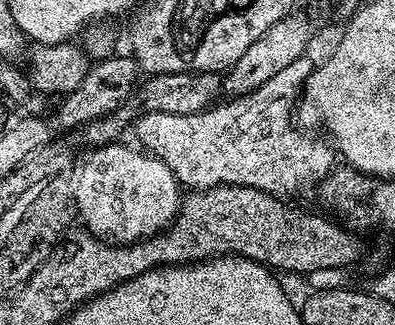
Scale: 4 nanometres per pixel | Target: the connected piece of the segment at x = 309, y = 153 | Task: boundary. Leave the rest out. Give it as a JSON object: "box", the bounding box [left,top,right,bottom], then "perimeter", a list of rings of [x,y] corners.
{"box":[133,54,337,197],"perimeter":[[[305,54],[297,61],[291,62],[285,69],[281,69],[277,77],[265,81],[265,85],[261,85],[257,90],[238,98],[228,98],[226,100],[228,103],[216,102],[196,115],[174,115],[156,111],[143,113],[135,120],[133,132],[135,131],[136,137],[140,139],[138,142],[150,154],[163,159],[169,165],[169,169],[179,178],[184,188],[202,189],[221,185],[241,185],[261,189],[270,195],[296,197],[299,186],[303,186],[303,183],[309,184],[311,179],[319,178],[323,171],[337,163],[336,152],[326,138],[323,140],[314,139],[311,135],[295,135],[296,124],[293,122],[293,112],[296,110],[303,83],[311,76],[313,70],[311,58],[310,54]]]}

